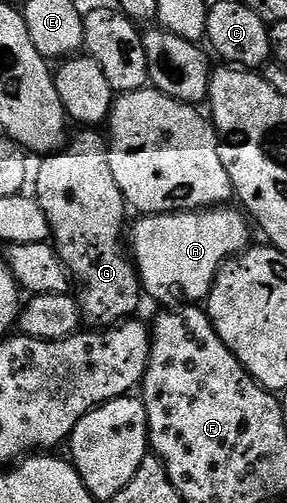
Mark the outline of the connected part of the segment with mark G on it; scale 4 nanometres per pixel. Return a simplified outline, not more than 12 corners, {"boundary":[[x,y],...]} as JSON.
{"boundary":[[104,135],[40,161],[33,197],[77,287],[110,328],[141,299],[129,207]]}

